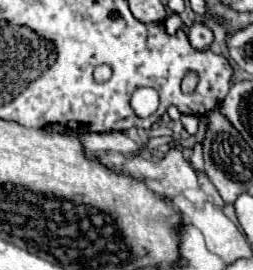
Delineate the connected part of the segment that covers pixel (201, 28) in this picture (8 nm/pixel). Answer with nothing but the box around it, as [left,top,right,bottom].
[189,24,213,50]

